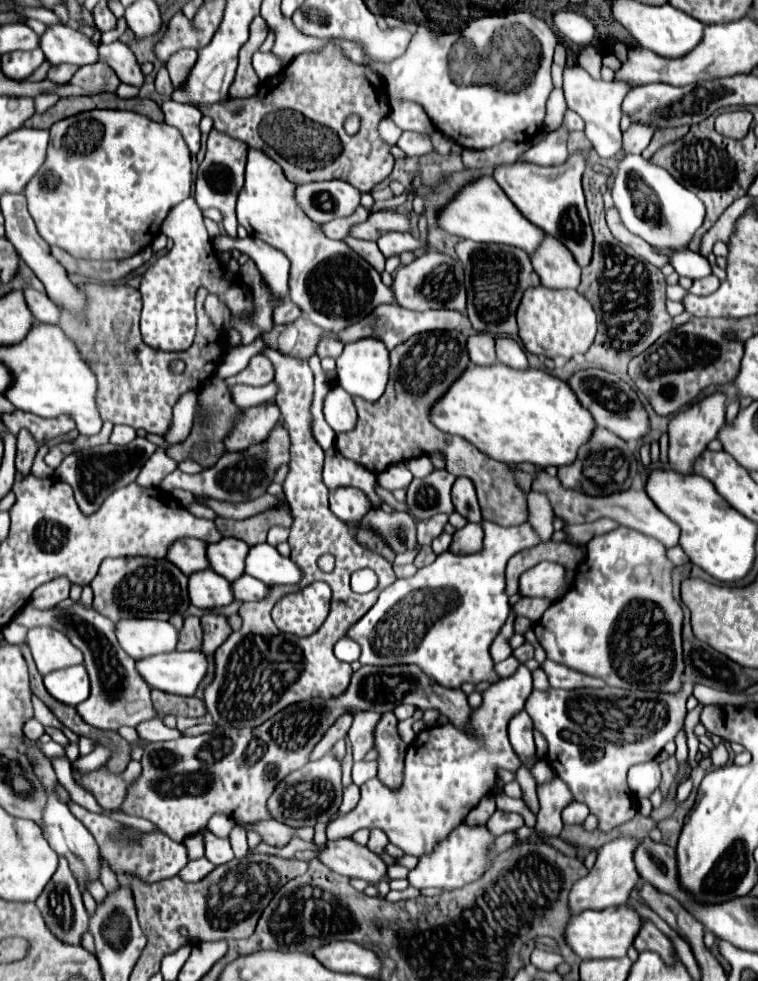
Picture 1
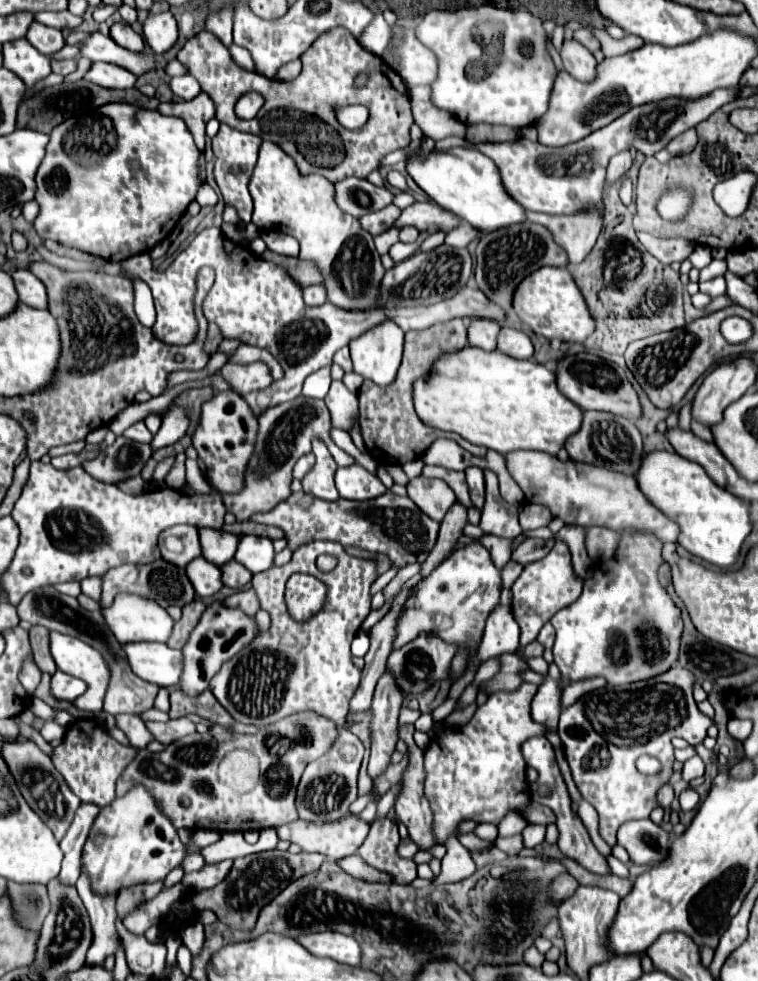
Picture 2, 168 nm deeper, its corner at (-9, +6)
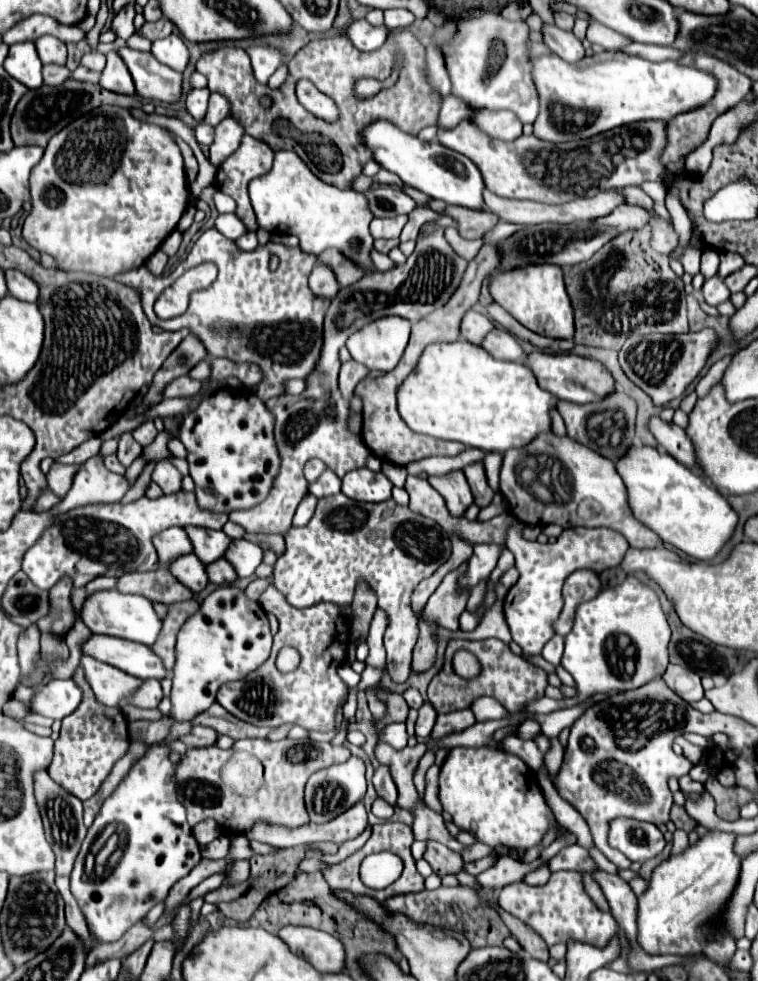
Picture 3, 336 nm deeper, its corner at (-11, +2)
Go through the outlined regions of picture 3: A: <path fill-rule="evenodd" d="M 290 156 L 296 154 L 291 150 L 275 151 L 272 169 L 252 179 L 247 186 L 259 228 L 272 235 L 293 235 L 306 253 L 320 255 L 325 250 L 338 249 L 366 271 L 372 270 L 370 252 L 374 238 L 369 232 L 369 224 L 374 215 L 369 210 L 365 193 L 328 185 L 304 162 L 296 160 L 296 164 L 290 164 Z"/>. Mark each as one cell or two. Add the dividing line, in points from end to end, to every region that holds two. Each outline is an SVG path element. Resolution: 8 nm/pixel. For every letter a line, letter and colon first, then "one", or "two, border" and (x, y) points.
A: one

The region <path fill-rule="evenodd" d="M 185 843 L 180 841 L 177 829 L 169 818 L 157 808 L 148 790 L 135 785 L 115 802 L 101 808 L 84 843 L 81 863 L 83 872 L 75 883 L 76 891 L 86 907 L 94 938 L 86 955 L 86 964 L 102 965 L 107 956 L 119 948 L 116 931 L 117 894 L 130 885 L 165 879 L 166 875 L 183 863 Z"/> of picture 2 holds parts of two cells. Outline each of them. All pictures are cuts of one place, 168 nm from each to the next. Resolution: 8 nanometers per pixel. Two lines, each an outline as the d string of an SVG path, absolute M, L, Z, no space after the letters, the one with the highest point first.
M135 785L115 802L101 808L84 843L81 863L90 875L93 890L98 894L119 894L130 885L165 879L166 875L183 863L185 843L180 841L177 829L157 808L148 790Z
M84 871L75 885L93 925L94 938L86 955L86 964L102 965L106 957L114 955L119 948L120 937L115 925L117 894L96 893L90 875Z

